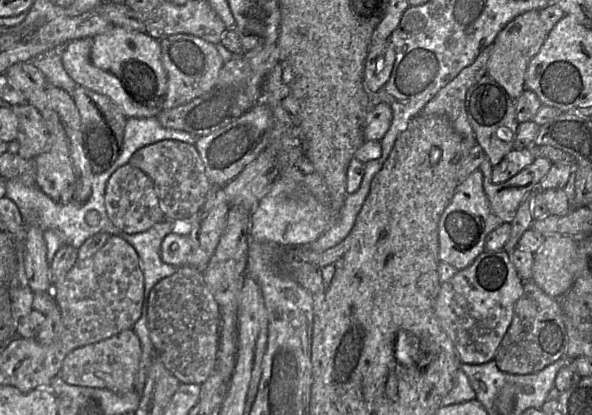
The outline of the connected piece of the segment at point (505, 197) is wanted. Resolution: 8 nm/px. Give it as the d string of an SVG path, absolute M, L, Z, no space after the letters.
M485 156L479 166L483 173L483 187L490 202L492 212L504 222L511 222L520 204L533 190L539 187L541 179L549 172L552 162L544 157L535 158L534 162L509 180L494 184L490 159Z

